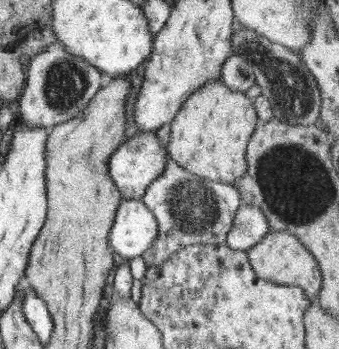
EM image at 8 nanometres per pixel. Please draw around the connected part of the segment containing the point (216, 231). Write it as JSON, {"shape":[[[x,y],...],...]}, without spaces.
{"shape":[[[173,158],[167,160],[165,172],[149,186],[142,199],[159,222],[159,238],[142,256],[149,267],[165,264],[175,252],[191,247],[191,244],[225,243],[233,228],[237,211],[243,203],[238,184],[197,176],[185,170]]]}

